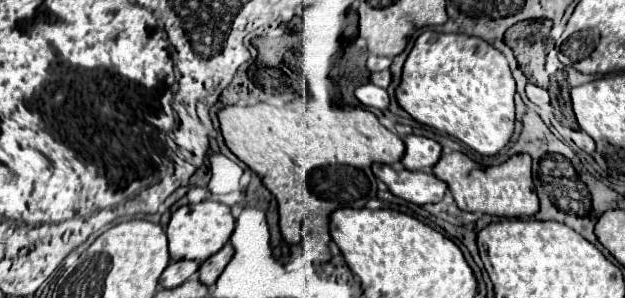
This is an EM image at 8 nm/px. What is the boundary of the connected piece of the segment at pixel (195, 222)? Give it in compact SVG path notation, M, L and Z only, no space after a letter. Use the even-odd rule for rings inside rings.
M207 199L195 205L181 205L173 215L167 225L167 239L169 239L169 257L171 261L181 261L181 259L195 259L195 261L205 261L213 253L217 253L231 237L235 229L235 217L231 209L225 203Z

